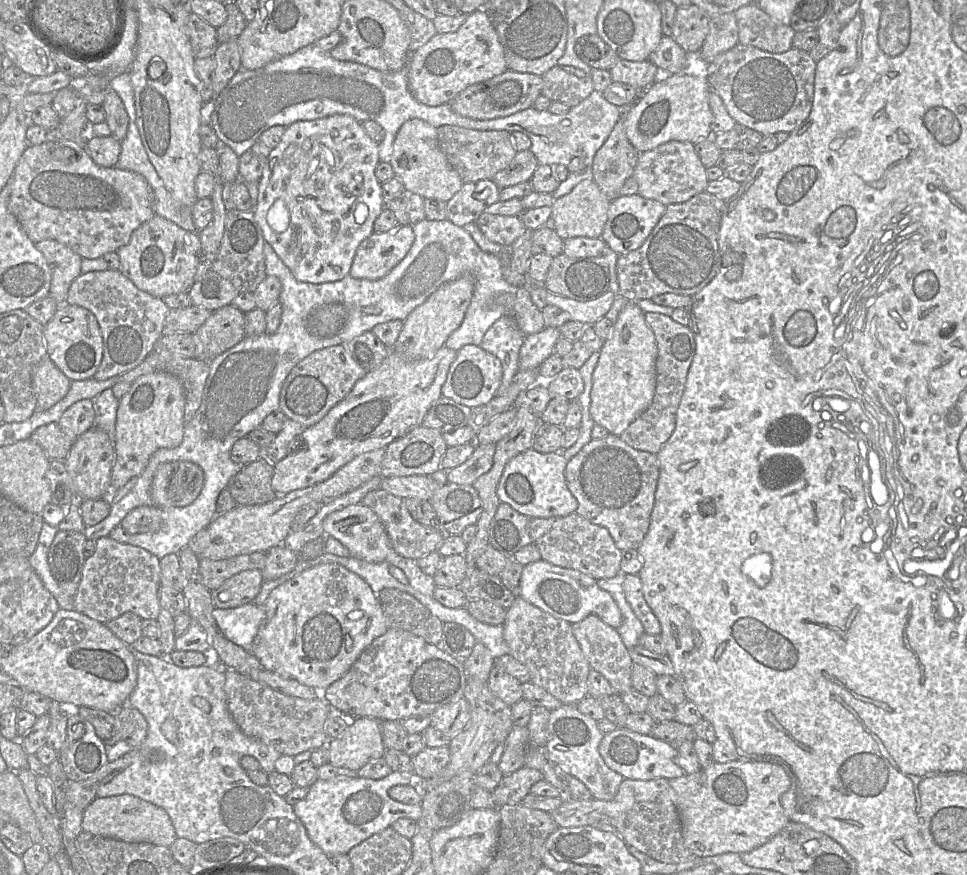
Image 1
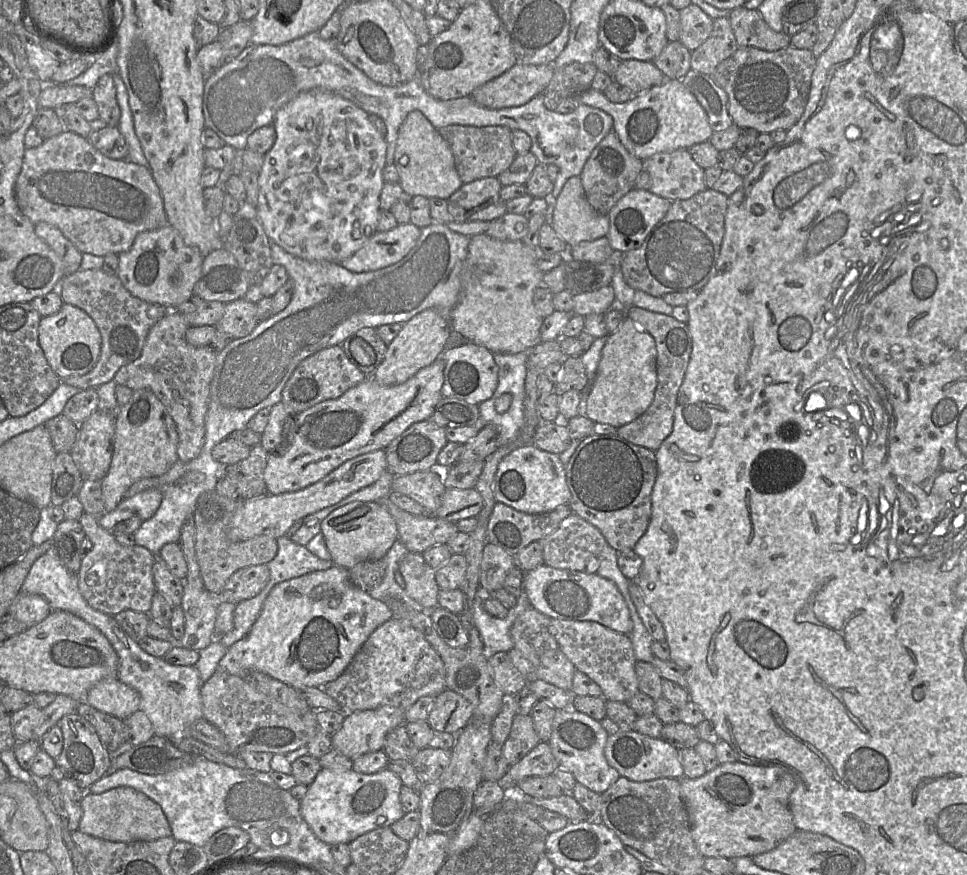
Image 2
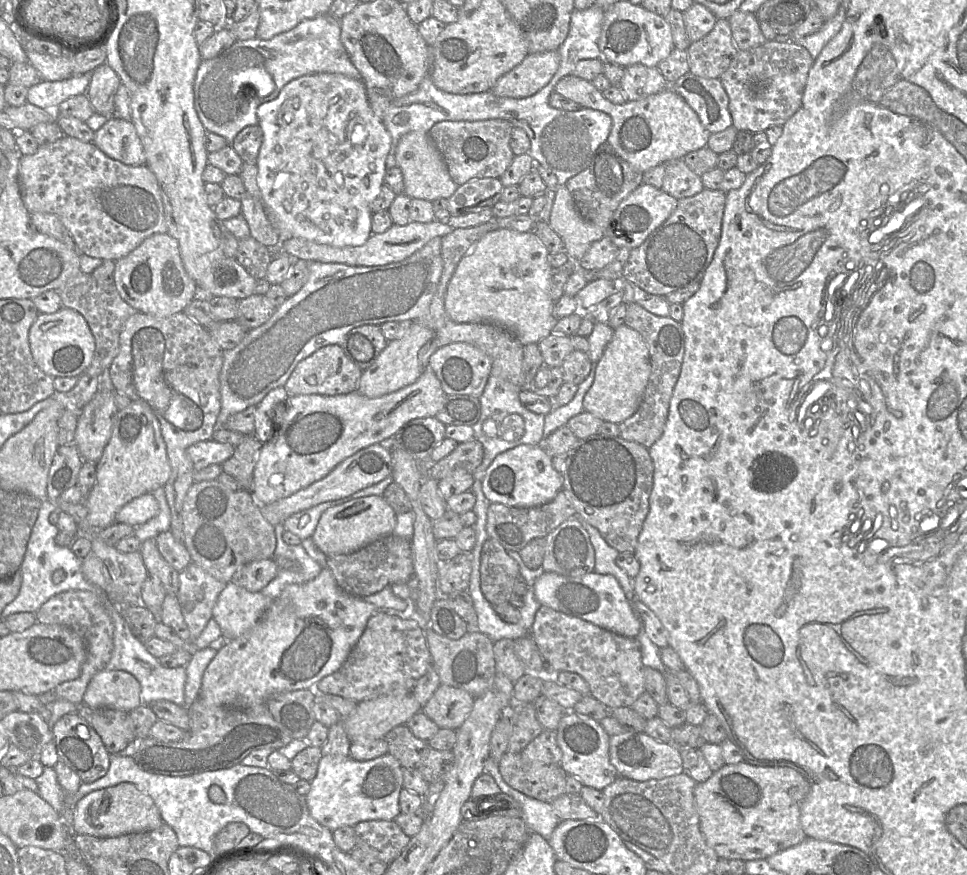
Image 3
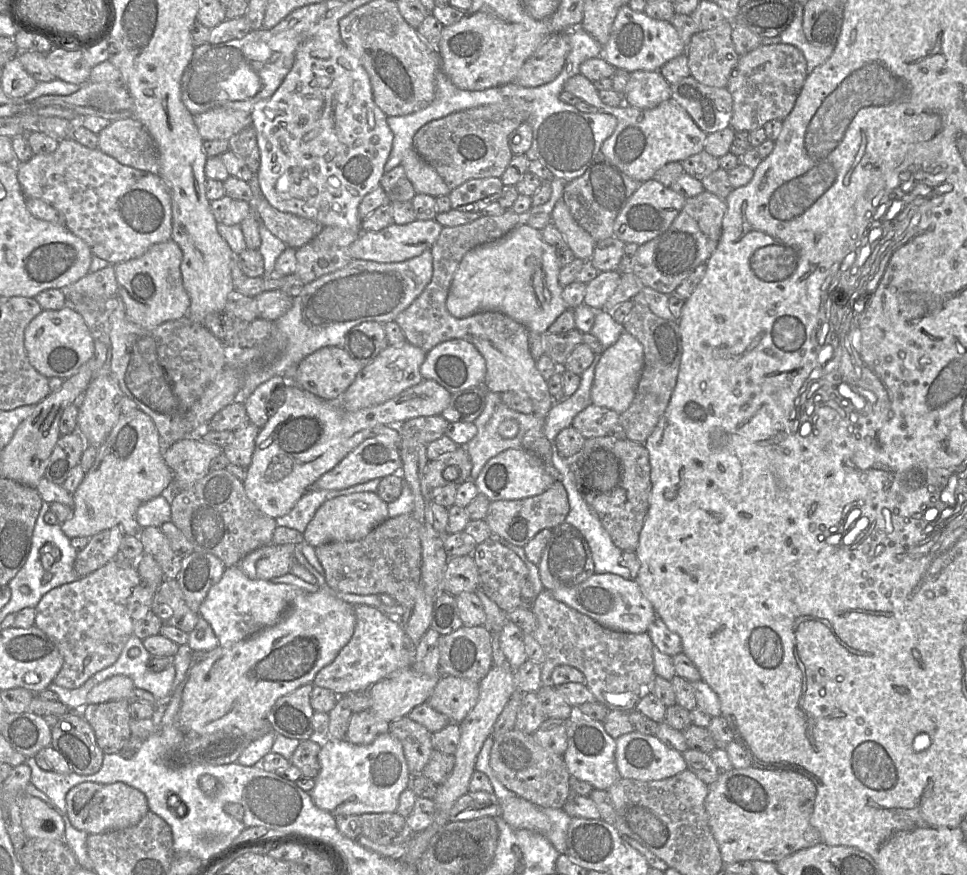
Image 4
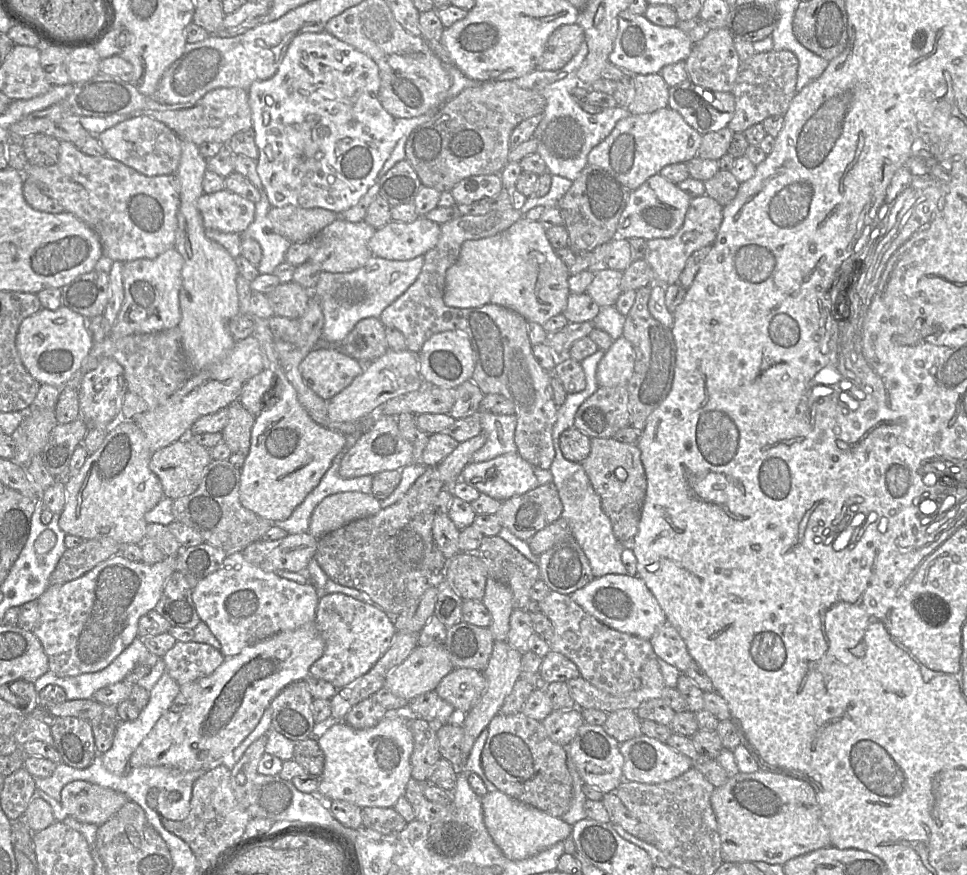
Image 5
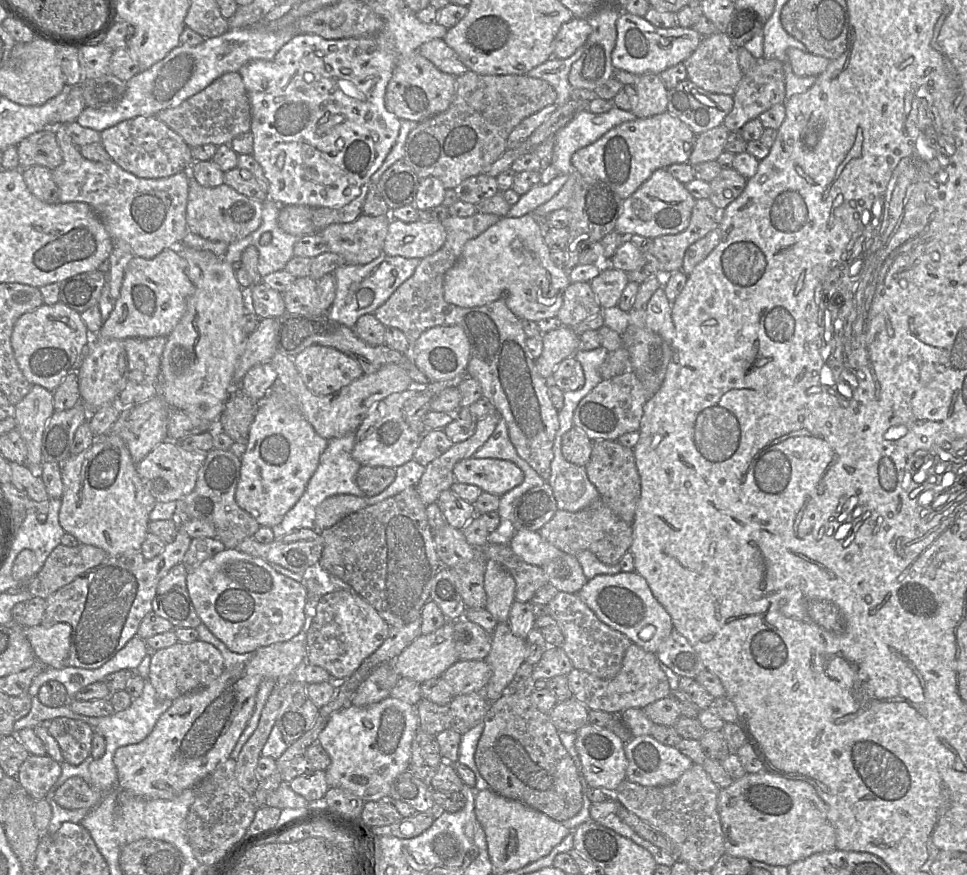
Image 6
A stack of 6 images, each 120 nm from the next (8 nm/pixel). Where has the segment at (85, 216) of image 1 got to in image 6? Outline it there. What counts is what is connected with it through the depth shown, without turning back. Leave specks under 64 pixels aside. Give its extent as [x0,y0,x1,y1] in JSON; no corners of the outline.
[52,125,190,259]

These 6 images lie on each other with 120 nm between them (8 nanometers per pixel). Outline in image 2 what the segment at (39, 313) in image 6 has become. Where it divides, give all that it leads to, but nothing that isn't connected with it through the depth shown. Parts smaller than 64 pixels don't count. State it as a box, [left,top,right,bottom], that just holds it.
[38,303,101,381]

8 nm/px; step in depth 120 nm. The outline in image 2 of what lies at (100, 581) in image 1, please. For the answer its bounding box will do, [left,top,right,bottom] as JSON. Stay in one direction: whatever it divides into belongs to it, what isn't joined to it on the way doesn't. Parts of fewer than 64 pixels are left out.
[78,513,156,616]

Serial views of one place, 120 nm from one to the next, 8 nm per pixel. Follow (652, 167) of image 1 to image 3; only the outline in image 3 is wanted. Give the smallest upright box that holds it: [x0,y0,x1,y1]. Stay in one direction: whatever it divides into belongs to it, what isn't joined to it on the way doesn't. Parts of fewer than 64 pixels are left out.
[661,159,704,199]

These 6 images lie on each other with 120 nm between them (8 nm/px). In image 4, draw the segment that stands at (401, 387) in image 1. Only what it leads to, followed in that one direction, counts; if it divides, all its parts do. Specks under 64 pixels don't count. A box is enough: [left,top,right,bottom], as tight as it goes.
[243,379,452,519]

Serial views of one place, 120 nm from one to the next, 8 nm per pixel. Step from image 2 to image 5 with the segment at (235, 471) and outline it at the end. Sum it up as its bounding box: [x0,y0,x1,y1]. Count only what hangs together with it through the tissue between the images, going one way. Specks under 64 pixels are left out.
[222,401,256,455]

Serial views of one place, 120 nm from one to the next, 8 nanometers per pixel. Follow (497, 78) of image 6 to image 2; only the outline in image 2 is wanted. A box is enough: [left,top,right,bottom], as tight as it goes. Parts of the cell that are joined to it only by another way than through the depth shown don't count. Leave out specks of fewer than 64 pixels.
[438,124,517,184]

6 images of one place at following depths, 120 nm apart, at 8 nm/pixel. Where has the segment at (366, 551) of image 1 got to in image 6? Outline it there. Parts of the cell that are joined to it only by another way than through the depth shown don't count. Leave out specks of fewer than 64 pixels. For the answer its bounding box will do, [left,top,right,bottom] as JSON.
[315,494,368,531]

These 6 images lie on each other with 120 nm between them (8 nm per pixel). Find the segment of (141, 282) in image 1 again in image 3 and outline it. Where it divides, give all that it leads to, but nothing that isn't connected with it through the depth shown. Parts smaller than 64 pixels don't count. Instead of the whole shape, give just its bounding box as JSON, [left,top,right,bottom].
[114,233,200,317]

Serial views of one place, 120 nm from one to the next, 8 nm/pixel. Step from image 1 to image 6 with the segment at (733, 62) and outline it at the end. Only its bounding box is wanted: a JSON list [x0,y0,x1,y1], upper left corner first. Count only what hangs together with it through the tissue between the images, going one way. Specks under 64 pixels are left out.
[722,59,785,132]

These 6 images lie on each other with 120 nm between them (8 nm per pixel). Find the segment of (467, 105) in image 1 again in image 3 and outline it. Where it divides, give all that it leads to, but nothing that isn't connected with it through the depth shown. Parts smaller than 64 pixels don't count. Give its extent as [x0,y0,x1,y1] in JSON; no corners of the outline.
[490,50,560,98]

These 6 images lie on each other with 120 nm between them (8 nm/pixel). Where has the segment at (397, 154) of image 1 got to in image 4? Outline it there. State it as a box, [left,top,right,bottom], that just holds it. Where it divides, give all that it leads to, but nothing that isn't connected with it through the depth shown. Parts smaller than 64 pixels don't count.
[401,148,451,198]

